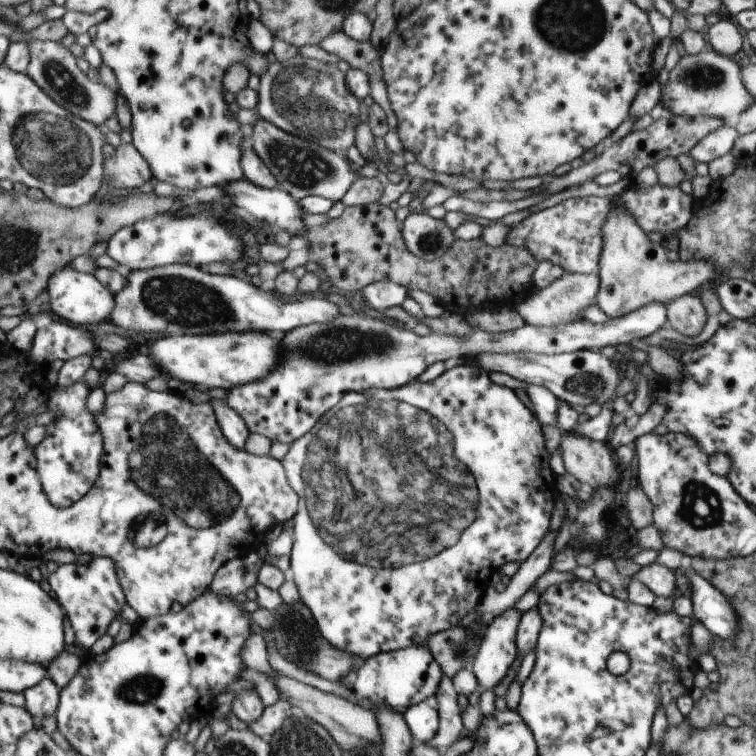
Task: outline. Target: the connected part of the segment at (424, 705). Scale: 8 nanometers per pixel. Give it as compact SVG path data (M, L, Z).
M426 700L409 706L402 713L402 718L414 744L429 742L435 737L438 717L431 701Z

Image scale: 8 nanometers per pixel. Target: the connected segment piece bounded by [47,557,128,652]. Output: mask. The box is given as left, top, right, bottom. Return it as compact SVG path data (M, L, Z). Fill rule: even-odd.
M93 557L87 564L60 564L53 574L48 574L47 581L72 624L76 634L75 644L85 652L106 634L109 624L128 604L115 562L108 557Z

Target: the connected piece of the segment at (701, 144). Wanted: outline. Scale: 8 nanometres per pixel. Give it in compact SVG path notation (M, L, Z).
M722 125L720 128L709 132L704 138L701 138L688 156L699 163L712 161L728 154L733 147L734 140L738 137L736 130L729 126Z

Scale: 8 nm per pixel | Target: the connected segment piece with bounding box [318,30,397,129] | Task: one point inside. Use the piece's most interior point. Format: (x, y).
(358, 55)

